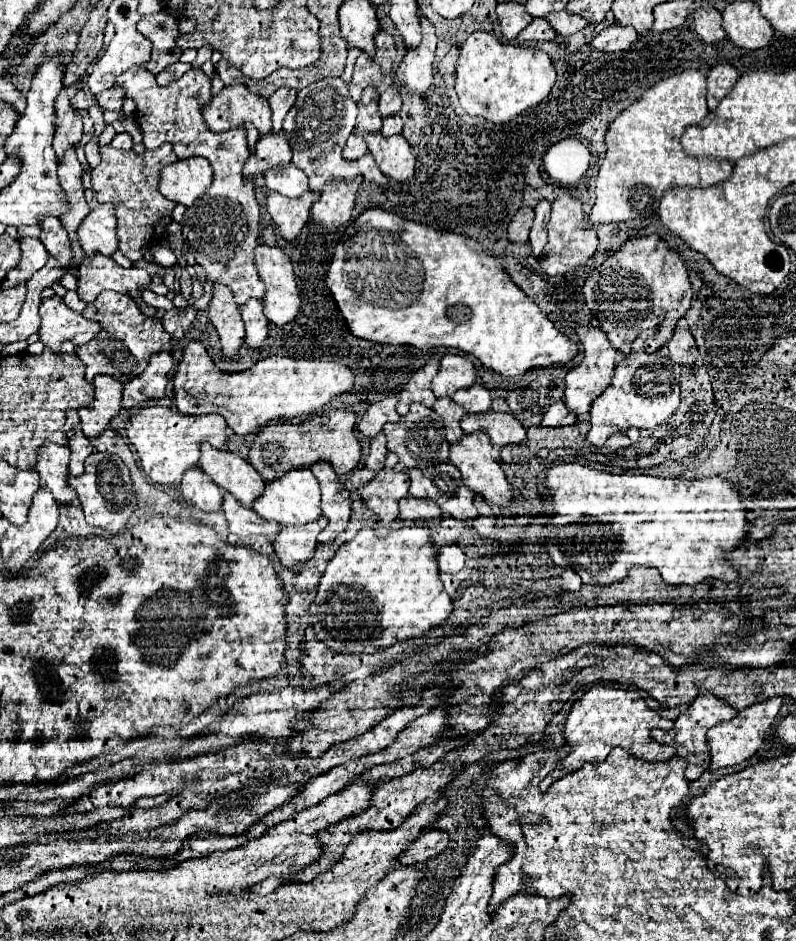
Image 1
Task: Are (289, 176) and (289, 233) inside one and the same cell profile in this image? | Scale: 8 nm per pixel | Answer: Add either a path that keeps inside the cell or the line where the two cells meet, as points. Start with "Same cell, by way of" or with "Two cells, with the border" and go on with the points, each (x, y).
Two cells, with the border (268, 191), (277, 191), (279, 194), (291, 198), (301, 197), (304, 193), (310, 191)

